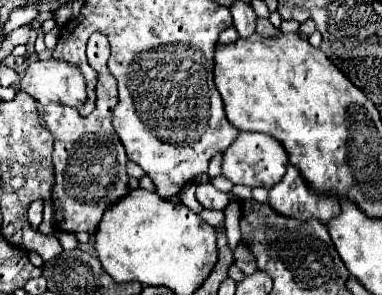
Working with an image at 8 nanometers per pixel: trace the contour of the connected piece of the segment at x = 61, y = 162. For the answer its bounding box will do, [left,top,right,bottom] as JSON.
[44,33,130,235]

